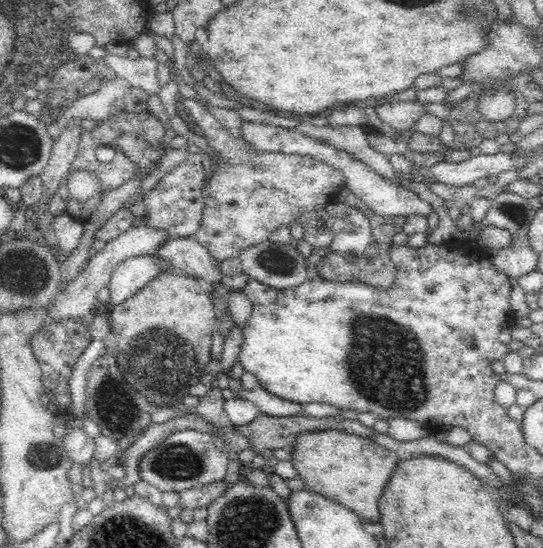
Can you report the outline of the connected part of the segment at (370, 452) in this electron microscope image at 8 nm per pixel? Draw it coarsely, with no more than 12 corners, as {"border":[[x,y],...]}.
{"border":[[298,435],[307,489],[380,523],[400,460],[370,437]]}

